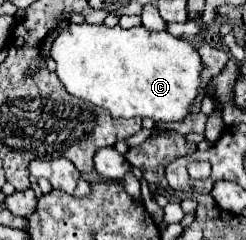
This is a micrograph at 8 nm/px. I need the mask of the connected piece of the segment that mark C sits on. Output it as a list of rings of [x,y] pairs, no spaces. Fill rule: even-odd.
[[[70,24],[52,44],[52,58],[56,60],[56,74],[64,88],[84,100],[92,102],[100,108],[106,108],[114,118],[152,118],[154,122],[180,122],[190,114],[190,106],[194,104],[200,84],[202,84],[202,58],[196,48],[184,40],[176,38],[168,32],[150,32],[144,26],[136,26],[124,30],[120,26],[92,26],[92,24]]]

